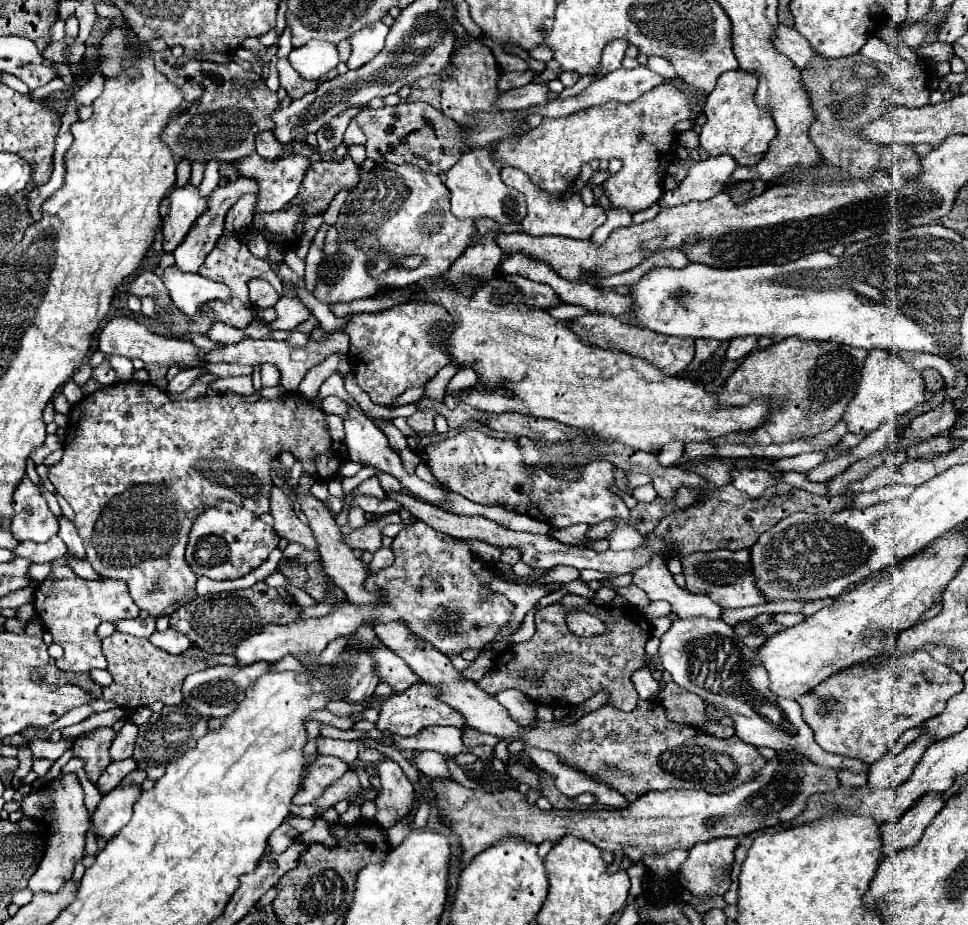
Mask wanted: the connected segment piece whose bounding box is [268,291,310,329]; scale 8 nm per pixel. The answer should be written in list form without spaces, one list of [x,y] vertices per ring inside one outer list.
[[[292,291],[290,295],[279,299],[275,306],[278,309],[278,319],[274,323],[268,323],[272,329],[294,329],[302,321],[310,317],[310,309],[298,299],[298,295]]]

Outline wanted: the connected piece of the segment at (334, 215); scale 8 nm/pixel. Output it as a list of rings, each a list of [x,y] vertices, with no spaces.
[[[342,189],[331,201],[328,209],[323,214],[323,222],[328,224],[329,226],[335,225],[338,219],[338,215],[340,213],[340,209],[342,205],[344,205],[346,201],[346,197],[348,197],[348,193],[350,193],[349,189]]]

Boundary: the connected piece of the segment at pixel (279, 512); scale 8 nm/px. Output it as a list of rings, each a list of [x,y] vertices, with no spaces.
[[[274,485],[272,491],[270,491],[270,515],[274,517],[274,529],[280,537],[284,537],[288,541],[298,541],[306,549],[316,551],[318,543],[314,541],[314,535],[310,533],[310,527],[304,525],[296,517],[294,503],[292,503],[290,495],[280,485]]]

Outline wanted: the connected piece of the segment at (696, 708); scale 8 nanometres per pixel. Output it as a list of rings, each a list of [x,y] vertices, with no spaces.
[[[672,681],[660,689],[656,699],[666,709],[670,721],[692,727],[706,727],[706,723],[710,723],[704,719],[704,701],[698,695],[676,687]]]

